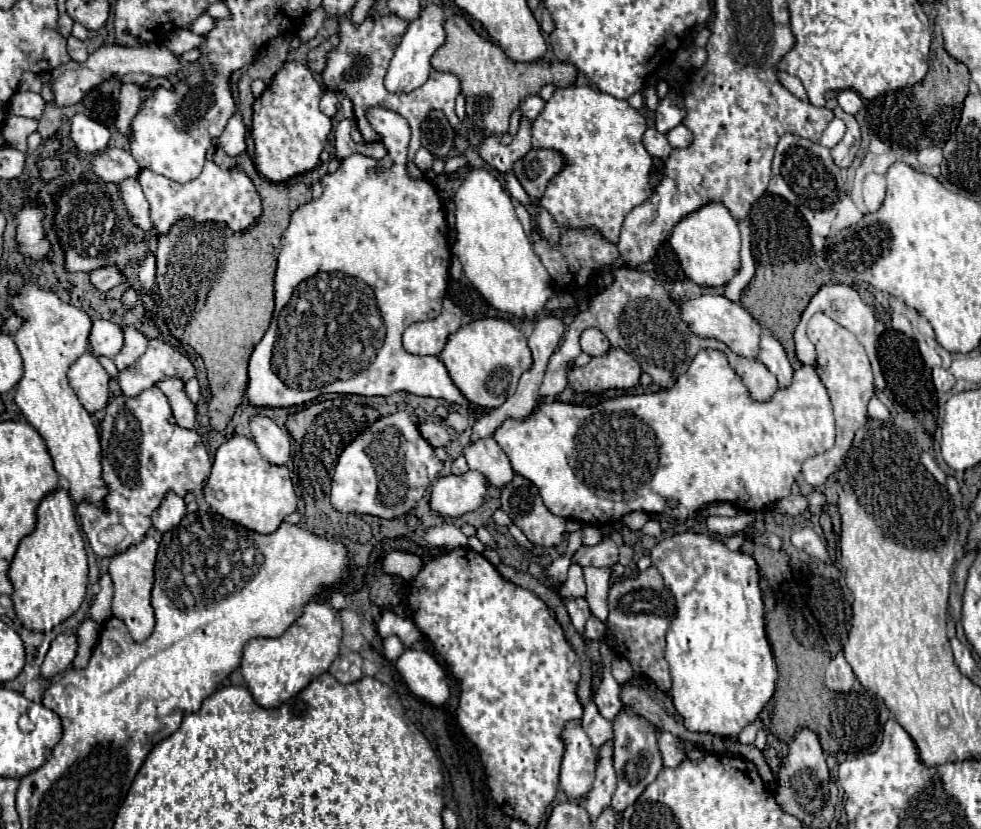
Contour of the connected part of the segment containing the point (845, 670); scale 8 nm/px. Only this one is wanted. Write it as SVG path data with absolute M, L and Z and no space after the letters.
M838 652L832 662L828 664L826 668L826 686L832 690L832 692L850 692L852 690L852 684L854 684L854 672L850 668L850 664L846 662L844 654Z

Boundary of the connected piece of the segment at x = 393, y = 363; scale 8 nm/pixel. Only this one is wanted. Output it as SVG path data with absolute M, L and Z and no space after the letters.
M370 108L368 120L370 120L372 128L382 134L382 144L388 148L388 156L382 158L382 160L374 160L374 158L368 158L368 156L362 156L362 154L352 154L350 158L342 160L340 168L334 174L324 176L322 198L300 206L292 214L290 226L282 234L284 246L278 254L274 318L272 318L272 324L266 330L264 338L254 348L254 352L250 356L250 366L248 366L250 380L248 380L248 388L246 388L246 398L254 406L278 406L278 408L294 406L294 404L298 406L298 404L306 404L306 402L318 398L320 394L328 394L328 392L362 394L362 396L390 396L398 390L406 390L410 394L440 398L440 400L446 400L450 404L458 404L462 408L468 408L466 398L460 394L456 384L450 380L448 370L444 368L444 364L440 362L438 356L414 356L414 354L410 354L402 348L404 328L408 328L414 322L432 320L442 310L442 298L444 298L444 292L446 292L446 286L448 286L448 266L450 266L450 246L448 246L448 240L446 240L448 224L444 224L444 218L446 218L444 206L438 198L438 192L434 190L434 186L428 180L412 180L406 172L406 148L408 148L408 142L410 142L410 128L408 128L406 120L402 120L402 116L398 116L396 112L390 112L386 108Z

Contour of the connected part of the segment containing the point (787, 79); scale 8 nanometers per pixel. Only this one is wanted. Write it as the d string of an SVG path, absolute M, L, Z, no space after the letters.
M778 72L778 80L780 80L780 84L782 84L786 90L790 90L796 98L808 102L806 90L802 88L802 82L800 82L796 76L790 76L790 74L786 74L786 72Z

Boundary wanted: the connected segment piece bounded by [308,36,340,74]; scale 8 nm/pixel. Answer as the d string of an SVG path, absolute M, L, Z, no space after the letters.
M330 36L326 42L322 42L318 48L314 48L310 54L308 54L308 68L312 72L322 72L326 68L326 58L328 54L338 46L340 38L338 36Z

